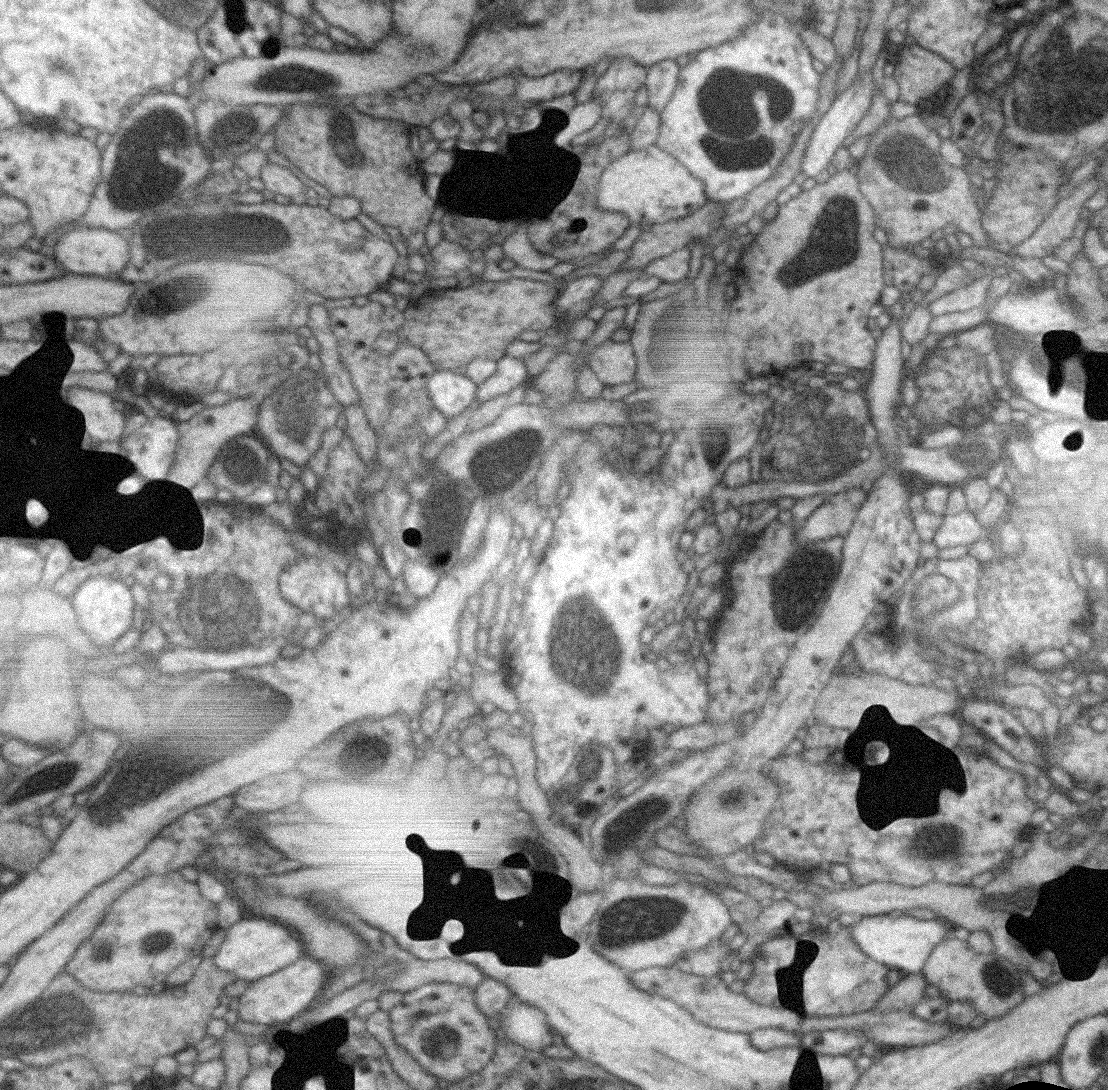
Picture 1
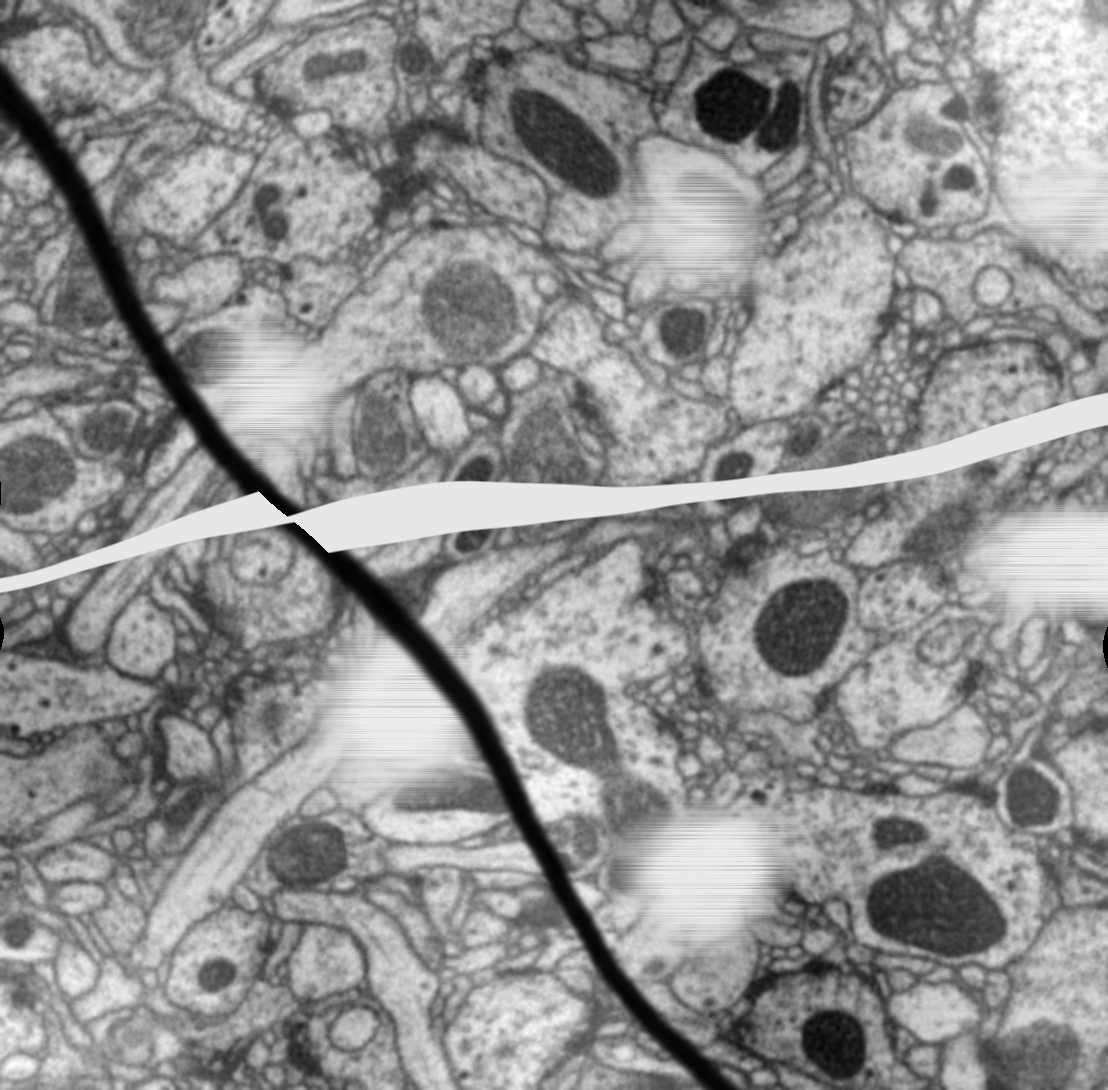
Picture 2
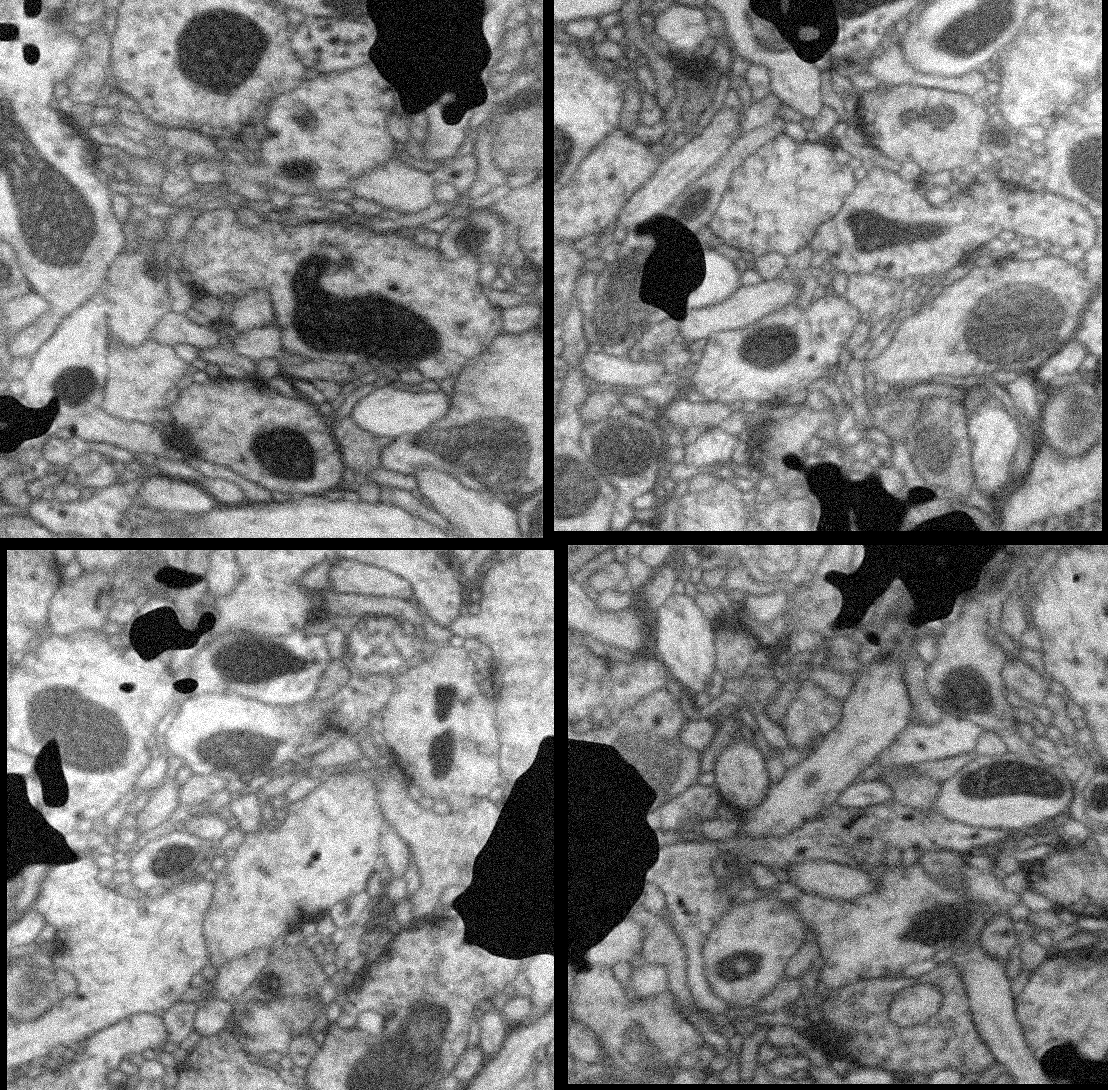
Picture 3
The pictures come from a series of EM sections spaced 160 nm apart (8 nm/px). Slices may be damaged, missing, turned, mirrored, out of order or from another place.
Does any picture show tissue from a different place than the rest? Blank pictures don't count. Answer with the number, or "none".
none

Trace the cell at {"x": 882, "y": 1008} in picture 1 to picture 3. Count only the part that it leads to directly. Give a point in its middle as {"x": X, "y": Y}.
{"x": 514, "y": 425}

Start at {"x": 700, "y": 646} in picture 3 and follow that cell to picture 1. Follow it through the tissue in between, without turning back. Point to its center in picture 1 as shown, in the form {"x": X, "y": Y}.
{"x": 105, "y": 607}

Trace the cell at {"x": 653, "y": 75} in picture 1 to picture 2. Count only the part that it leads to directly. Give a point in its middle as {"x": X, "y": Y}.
{"x": 665, "y": 23}

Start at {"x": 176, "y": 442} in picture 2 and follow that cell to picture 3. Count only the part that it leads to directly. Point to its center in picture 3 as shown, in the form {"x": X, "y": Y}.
{"x": 715, "y": 447}

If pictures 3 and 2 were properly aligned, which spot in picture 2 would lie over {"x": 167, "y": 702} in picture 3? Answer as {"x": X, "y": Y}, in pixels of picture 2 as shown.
{"x": 656, "y": 139}

